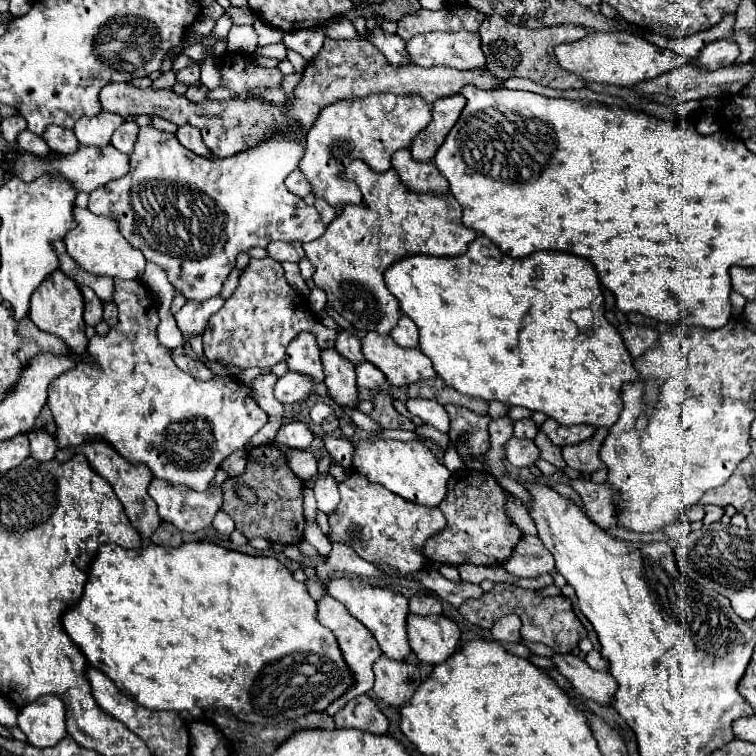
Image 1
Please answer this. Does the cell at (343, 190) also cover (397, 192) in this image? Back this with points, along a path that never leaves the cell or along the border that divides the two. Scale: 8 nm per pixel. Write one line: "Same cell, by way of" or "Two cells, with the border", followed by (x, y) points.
Two cells, with the border (342, 207), (348, 204), (361, 205), (363, 203), (363, 194), (358, 185), (355, 182), (339, 177), (347, 167)

